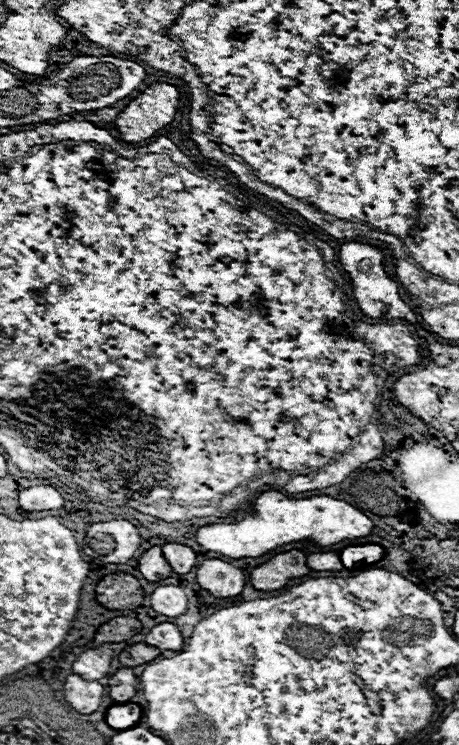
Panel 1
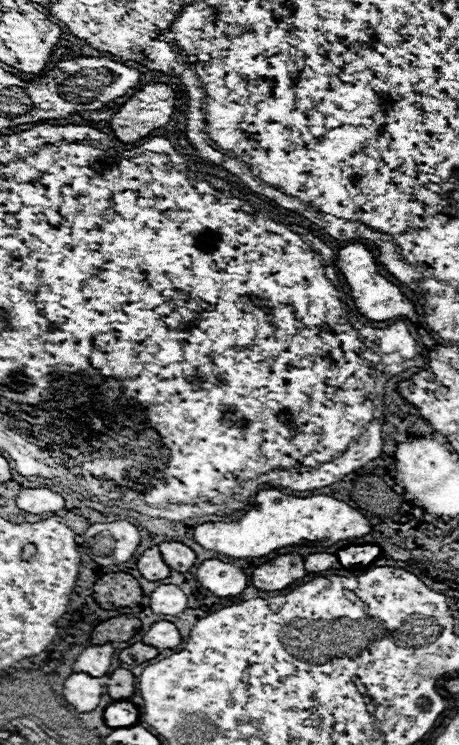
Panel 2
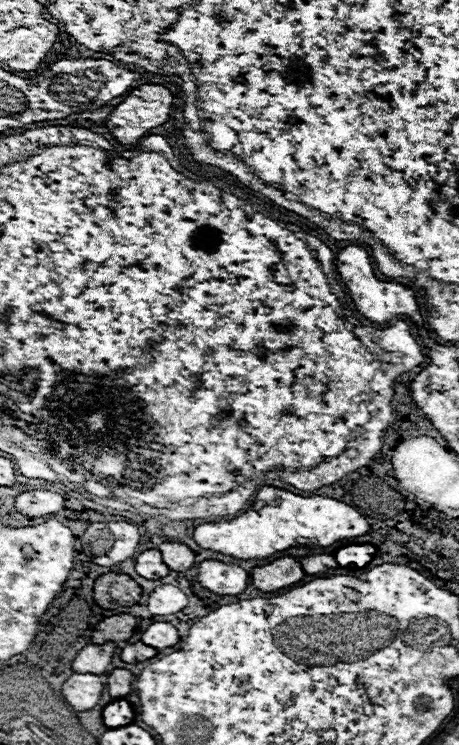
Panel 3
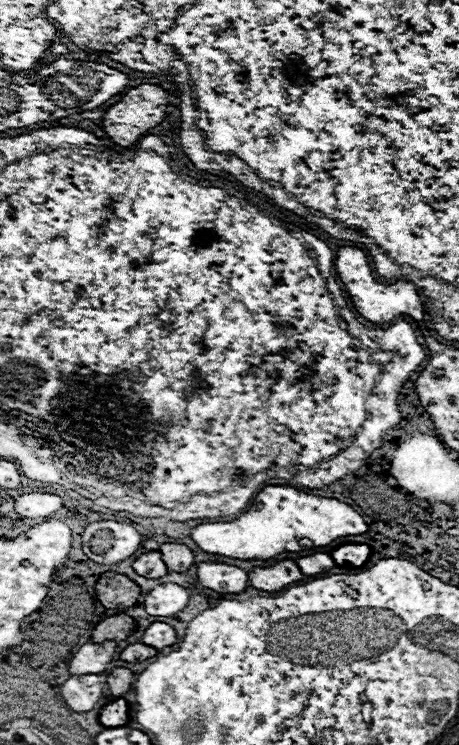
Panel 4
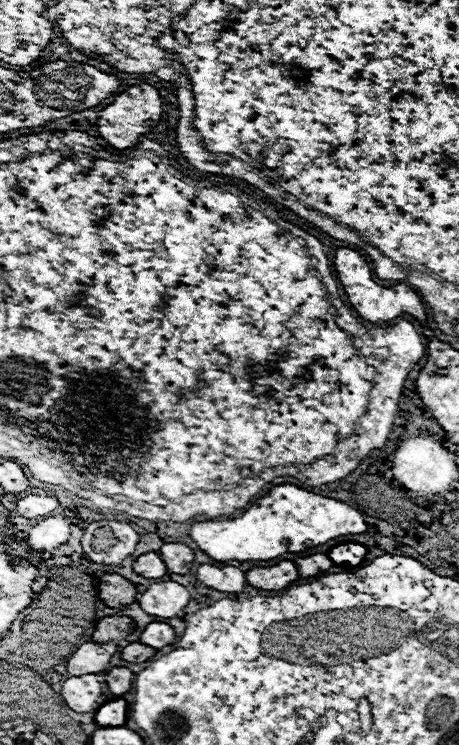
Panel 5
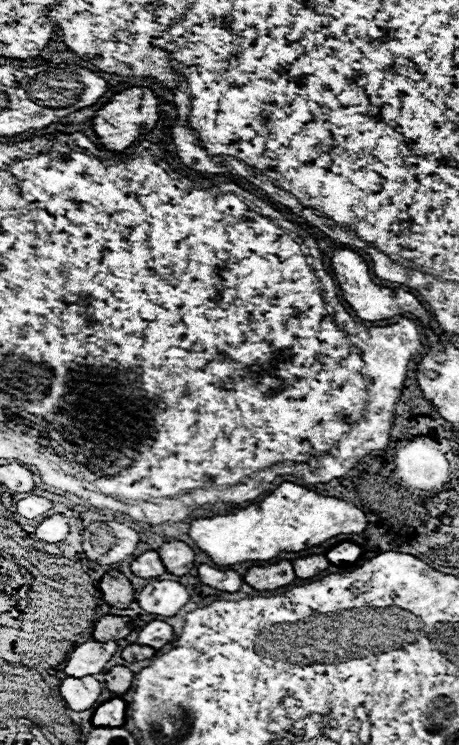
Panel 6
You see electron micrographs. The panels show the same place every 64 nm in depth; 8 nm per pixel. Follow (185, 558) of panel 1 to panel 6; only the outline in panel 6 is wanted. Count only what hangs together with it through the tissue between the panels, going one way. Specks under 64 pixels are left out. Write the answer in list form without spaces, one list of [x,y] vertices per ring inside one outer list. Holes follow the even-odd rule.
[[[166,542],[156,552],[170,574],[184,576],[194,568],[194,550],[184,542]]]

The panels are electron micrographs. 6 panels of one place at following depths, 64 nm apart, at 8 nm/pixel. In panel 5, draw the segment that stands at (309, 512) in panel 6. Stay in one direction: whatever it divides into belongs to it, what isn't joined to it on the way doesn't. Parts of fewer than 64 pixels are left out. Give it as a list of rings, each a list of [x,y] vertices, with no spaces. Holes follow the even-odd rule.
[[[280,484],[270,488],[262,498],[258,498],[248,510],[232,520],[208,520],[196,522],[190,530],[190,538],[198,544],[202,552],[218,562],[226,560],[272,560],[284,552],[302,552],[306,542],[312,546],[326,544],[332,538],[362,534],[368,526],[364,516],[352,506],[326,498],[314,492],[306,492],[292,484]]]

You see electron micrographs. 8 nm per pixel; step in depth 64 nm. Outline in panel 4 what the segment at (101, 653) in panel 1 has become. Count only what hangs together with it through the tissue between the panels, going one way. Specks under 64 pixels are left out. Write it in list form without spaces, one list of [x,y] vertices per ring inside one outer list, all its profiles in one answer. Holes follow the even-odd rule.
[[[88,642],[70,660],[70,674],[76,674],[76,672],[104,672],[108,668],[108,662],[112,660],[114,652],[116,652],[114,642],[102,642],[102,644]]]

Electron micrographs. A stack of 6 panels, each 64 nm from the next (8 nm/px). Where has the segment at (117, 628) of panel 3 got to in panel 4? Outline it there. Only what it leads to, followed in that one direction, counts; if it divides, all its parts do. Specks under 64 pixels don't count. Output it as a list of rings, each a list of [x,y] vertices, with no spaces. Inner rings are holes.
[[[118,614],[102,620],[94,632],[92,642],[106,642],[106,640],[126,640],[136,630],[136,620],[128,614]]]

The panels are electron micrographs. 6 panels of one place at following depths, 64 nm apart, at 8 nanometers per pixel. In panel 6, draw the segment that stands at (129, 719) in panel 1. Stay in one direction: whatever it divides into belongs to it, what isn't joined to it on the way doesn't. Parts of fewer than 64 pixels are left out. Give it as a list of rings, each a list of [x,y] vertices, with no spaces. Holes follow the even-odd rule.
[[[122,698],[104,702],[94,710],[92,716],[94,726],[122,726],[124,720],[126,720],[126,702]]]

